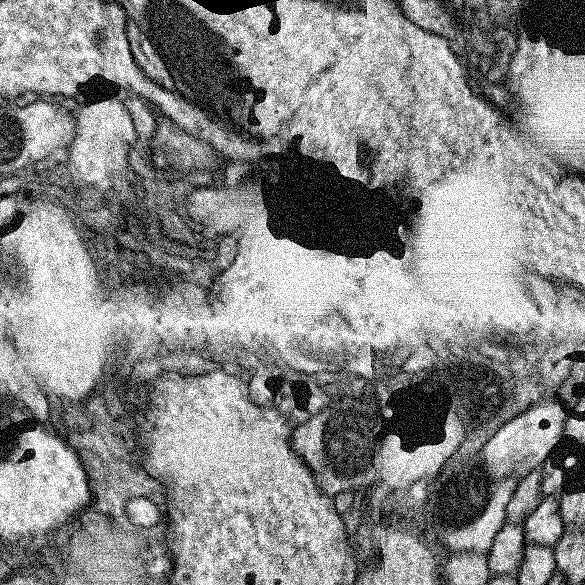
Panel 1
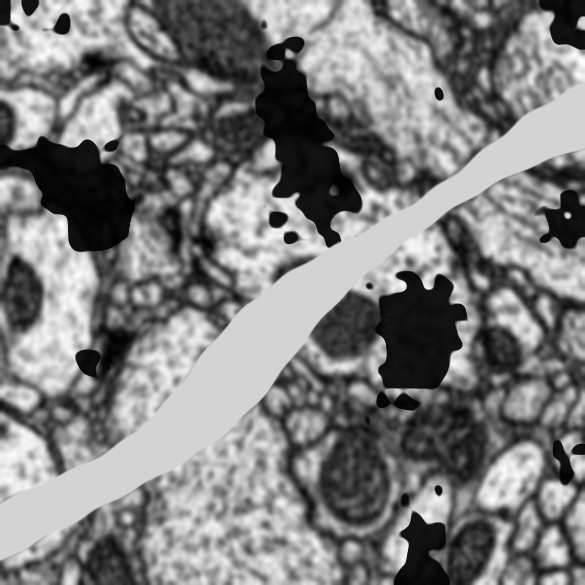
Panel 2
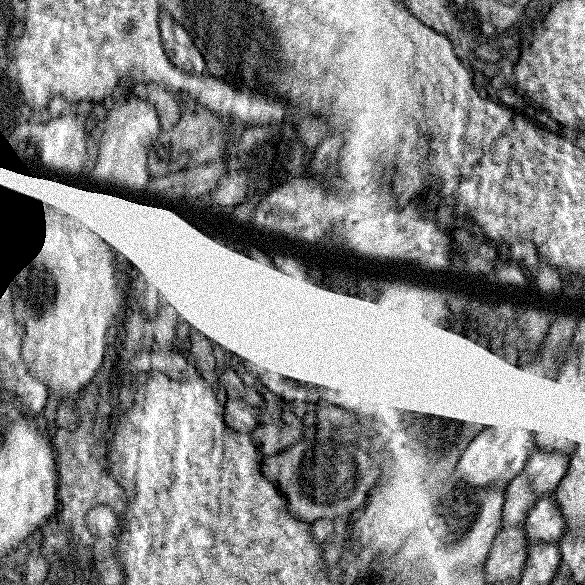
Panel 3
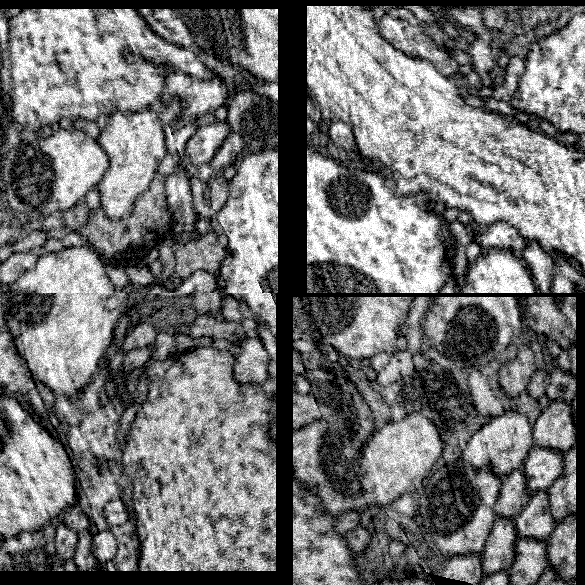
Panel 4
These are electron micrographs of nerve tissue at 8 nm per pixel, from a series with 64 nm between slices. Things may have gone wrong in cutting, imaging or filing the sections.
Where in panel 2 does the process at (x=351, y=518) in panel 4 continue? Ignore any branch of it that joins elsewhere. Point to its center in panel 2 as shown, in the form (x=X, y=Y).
(x=352, y=552)

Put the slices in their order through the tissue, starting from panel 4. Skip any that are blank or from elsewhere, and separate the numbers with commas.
4, 1, 3, 2

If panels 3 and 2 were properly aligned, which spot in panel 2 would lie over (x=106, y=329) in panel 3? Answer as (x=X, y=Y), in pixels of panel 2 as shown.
(x=95, y=313)

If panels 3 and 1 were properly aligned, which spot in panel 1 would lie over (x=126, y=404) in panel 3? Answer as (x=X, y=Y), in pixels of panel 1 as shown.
(x=139, y=405)

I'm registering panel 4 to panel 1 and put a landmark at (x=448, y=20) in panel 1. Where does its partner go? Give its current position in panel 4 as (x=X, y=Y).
(x=438, y=44)

